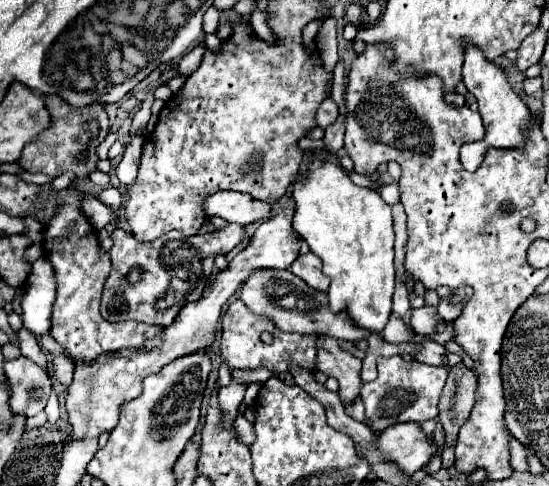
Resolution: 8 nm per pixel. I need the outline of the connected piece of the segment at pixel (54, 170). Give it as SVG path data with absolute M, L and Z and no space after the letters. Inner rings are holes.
M44 96L44 104L46 104L50 116L52 116L52 124L36 140L32 140L32 142L28 142L28 146L24 146L24 152L22 152L18 164L28 172L46 174L50 178L56 178L64 172L74 172L78 180L86 180L90 176L90 172L96 170L96 164L100 160L98 154L96 154L96 148L106 138L108 126L110 126L104 104L90 104L90 106L74 108L72 104L66 104L66 100L62 100L60 96ZM90 118L96 118L100 122L100 134L96 138L90 138L88 132L82 126ZM82 150L88 150L88 160L86 162L76 162L76 158Z

